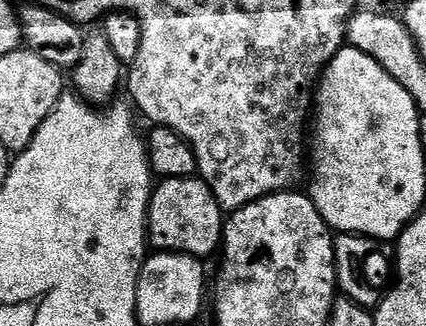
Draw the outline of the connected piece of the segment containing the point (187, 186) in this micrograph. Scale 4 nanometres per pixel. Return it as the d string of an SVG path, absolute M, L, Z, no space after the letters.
M163 178L154 185L151 205L147 207L147 234L152 249L207 258L214 248L216 251L220 247L224 223L224 209L201 178Z

